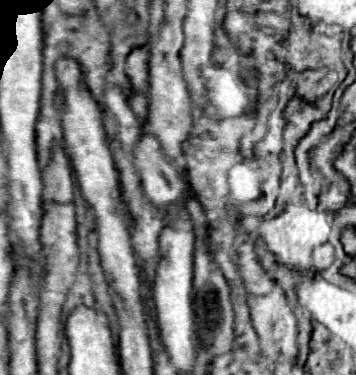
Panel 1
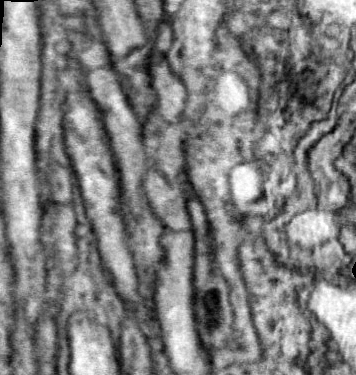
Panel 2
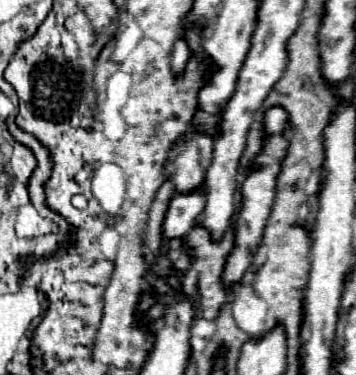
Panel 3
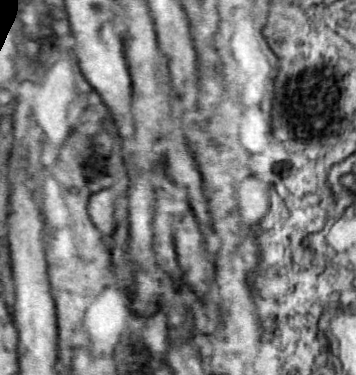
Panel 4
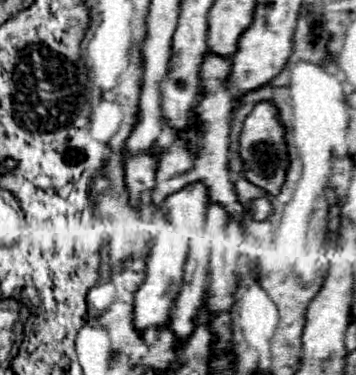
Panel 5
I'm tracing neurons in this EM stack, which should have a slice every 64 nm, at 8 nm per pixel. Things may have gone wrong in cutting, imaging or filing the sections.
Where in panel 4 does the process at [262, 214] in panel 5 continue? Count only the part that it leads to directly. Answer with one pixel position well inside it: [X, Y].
[100, 207]

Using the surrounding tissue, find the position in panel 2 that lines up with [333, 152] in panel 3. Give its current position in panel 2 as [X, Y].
[22, 152]

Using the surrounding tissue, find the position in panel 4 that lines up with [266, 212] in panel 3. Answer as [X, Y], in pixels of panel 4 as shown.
[95, 216]

